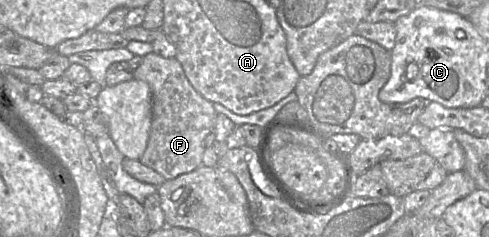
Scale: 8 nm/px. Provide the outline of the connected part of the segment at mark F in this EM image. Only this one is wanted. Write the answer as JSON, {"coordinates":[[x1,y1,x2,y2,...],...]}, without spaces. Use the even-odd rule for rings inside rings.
{"coordinates":[[154,52,146,54,141,65,134,70,134,79,142,80,149,85,152,104,148,144,139,160,166,180,200,167,207,148,205,138,214,131,218,114,214,109,214,103,195,90,176,57,164,58]]}

